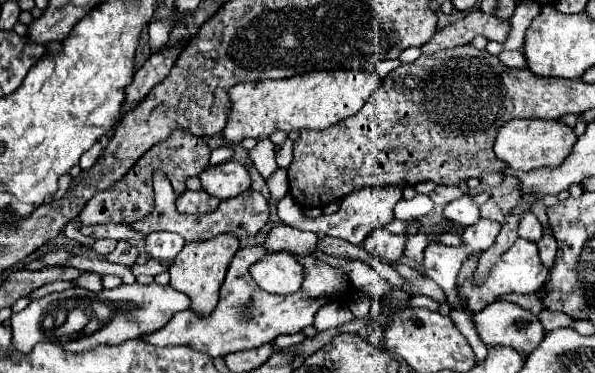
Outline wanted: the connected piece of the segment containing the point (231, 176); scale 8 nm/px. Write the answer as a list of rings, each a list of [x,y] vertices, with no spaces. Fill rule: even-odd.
[[[226,161],[220,165],[210,165],[198,175],[202,189],[216,195],[218,199],[230,199],[250,187],[250,175],[246,167],[238,161]]]

